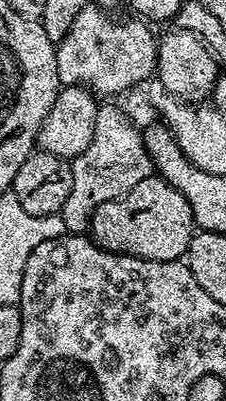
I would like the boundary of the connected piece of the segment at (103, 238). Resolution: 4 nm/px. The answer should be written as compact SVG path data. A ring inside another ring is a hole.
M159 176L144 178L122 198L102 204L93 212L90 225L92 241L104 250L159 262L183 259L193 233L192 209L186 196Z

